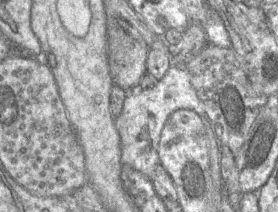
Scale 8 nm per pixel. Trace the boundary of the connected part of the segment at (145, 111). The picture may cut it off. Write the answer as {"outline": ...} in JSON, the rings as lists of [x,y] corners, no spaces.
{"outline":[[[171,65],[162,79],[149,90],[141,91],[136,86],[128,92],[122,112],[115,118],[114,123],[120,137],[121,163],[134,168],[149,178],[154,175],[156,167],[160,164],[158,146],[162,129],[168,117],[177,109],[189,109],[198,113],[202,118],[206,117],[203,104],[199,99],[190,81],[189,72],[182,66]]]}

